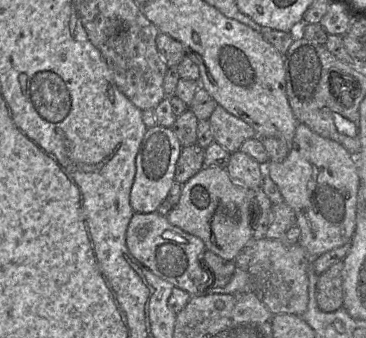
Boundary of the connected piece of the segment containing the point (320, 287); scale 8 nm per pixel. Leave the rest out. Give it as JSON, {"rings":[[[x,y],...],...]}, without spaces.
{"rings":[[[343,261],[323,272],[316,283],[316,302],[323,312],[334,312],[343,307]]]}

